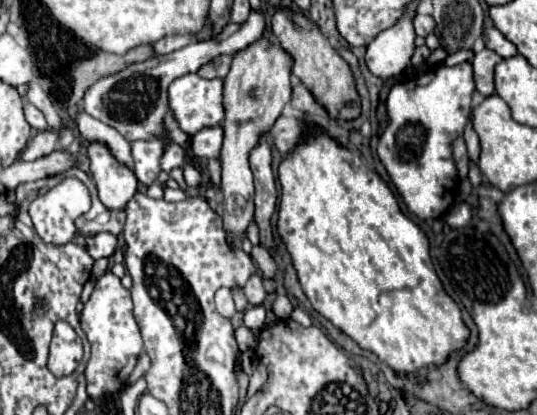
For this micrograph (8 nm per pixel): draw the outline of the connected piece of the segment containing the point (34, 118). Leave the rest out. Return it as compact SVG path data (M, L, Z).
M25 103L23 111L25 111L25 119L27 119L27 123L29 123L33 129L37 129L37 131L43 131L43 129L47 129L45 117L41 115L41 111L39 111L37 107L33 107L31 103Z

